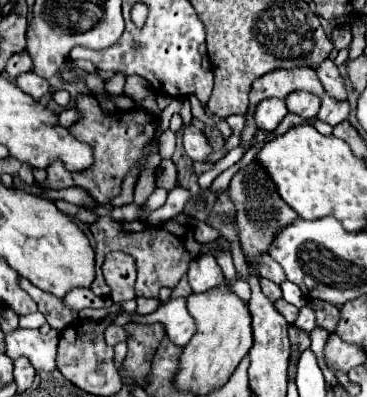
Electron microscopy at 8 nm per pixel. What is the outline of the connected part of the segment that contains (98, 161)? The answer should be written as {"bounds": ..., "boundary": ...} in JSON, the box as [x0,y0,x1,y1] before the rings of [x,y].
{"bounds":[39,96,159,204],"boundary":[[[79,96],[77,98],[77,108],[81,112],[81,120],[77,124],[73,124],[69,128],[69,132],[75,138],[79,138],[81,142],[87,142],[93,148],[95,164],[85,172],[71,174],[63,168],[61,162],[55,162],[53,166],[47,168],[47,180],[41,182],[39,186],[43,190],[61,190],[61,188],[79,186],[85,192],[89,192],[89,196],[95,202],[105,204],[121,192],[121,182],[123,182],[125,174],[131,170],[131,166],[135,166],[137,162],[141,162],[141,166],[145,166],[145,160],[147,160],[145,146],[155,138],[155,130],[157,130],[159,120],[153,114],[147,114],[141,108],[133,108],[129,112],[119,112],[119,114],[113,114],[113,116],[105,116],[93,96]]]}

